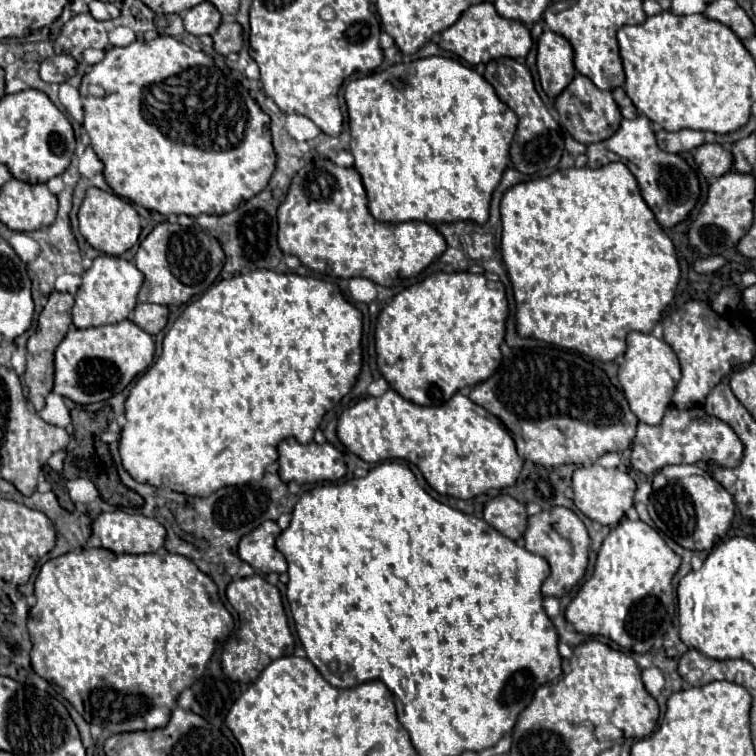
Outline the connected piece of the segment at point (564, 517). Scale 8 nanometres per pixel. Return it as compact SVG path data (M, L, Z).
M553 506L551 510L543 510L535 516L529 516L527 532L525 532L525 548L541 558L545 558L551 566L549 578L543 582L543 596L557 596L571 592L575 584L585 576L589 562L589 534L581 518L563 506Z

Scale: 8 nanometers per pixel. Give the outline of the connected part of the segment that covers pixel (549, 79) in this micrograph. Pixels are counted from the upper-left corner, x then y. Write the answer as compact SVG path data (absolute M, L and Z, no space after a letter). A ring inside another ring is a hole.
M545 30L537 44L537 72L545 94L555 100L575 78L573 46L551 30Z

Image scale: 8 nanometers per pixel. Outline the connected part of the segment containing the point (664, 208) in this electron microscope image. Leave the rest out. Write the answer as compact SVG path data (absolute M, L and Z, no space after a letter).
M639 114L633 120L623 120L621 128L611 138L597 144L589 144L587 156L589 156L589 168L599 168L615 160L627 164L627 168L633 172L633 176L639 182L641 196L645 198L647 206L651 208L659 224L665 228L671 228L683 222L699 202L701 184L699 184L697 172L679 154L663 152L657 146L655 132L651 130L651 122L643 114Z

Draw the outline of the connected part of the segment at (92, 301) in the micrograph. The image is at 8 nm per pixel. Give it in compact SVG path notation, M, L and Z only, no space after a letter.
M117 256L95 258L93 266L83 272L83 284L75 294L73 324L77 328L91 328L91 326L115 324L125 320L137 304L137 292L141 284L143 284L143 274L129 260L123 260Z

